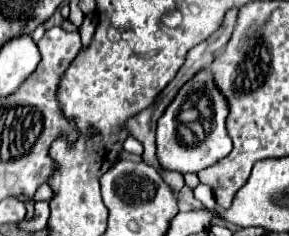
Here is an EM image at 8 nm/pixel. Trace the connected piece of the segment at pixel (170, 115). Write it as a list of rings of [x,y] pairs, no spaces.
[[[208,70],[198,72],[190,82],[186,82],[180,92],[176,94],[176,98],[172,100],[172,104],[166,108],[166,112],[162,114],[162,118],[158,120],[158,130],[156,130],[156,160],[160,164],[160,168],[164,170],[176,170],[180,174],[196,174],[202,168],[208,168],[212,164],[216,164],[218,160],[222,160],[230,150],[232,150],[232,140],[226,132],[226,116],[228,116],[228,104],[224,100],[224,96],[216,90]]]

